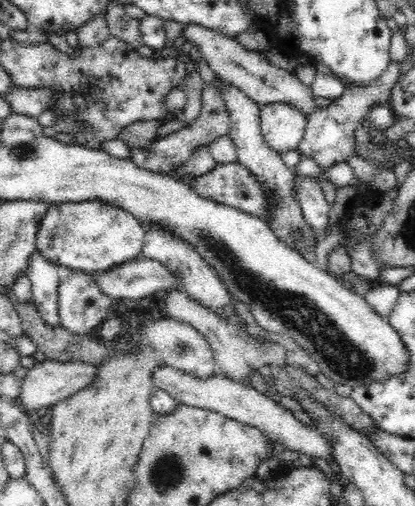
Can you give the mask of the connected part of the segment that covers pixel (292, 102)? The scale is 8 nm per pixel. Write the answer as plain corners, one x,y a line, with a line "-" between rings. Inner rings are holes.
189,23
183,28
183,38
189,44
193,44
201,53
201,59
209,64
213,73
219,79
226,80
228,84
239,88
259,106
267,104
284,103
302,111
309,116
319,108
312,88
301,83
293,72
269,63
264,53
247,50
234,38
225,36
216,30
199,26
197,23

